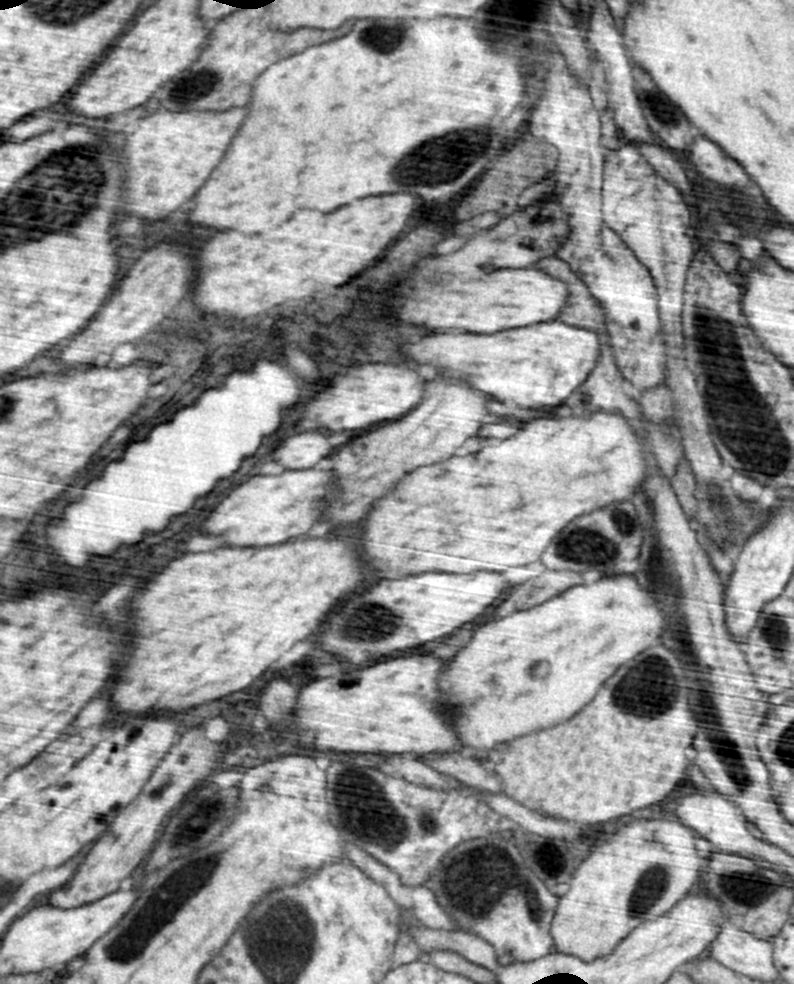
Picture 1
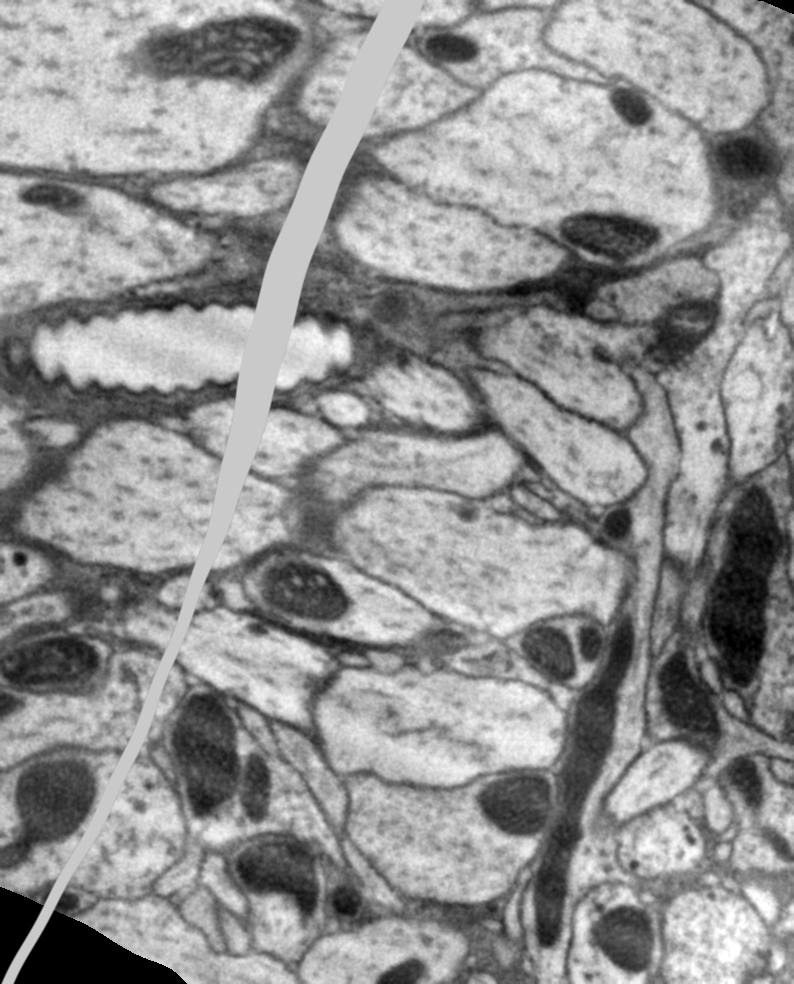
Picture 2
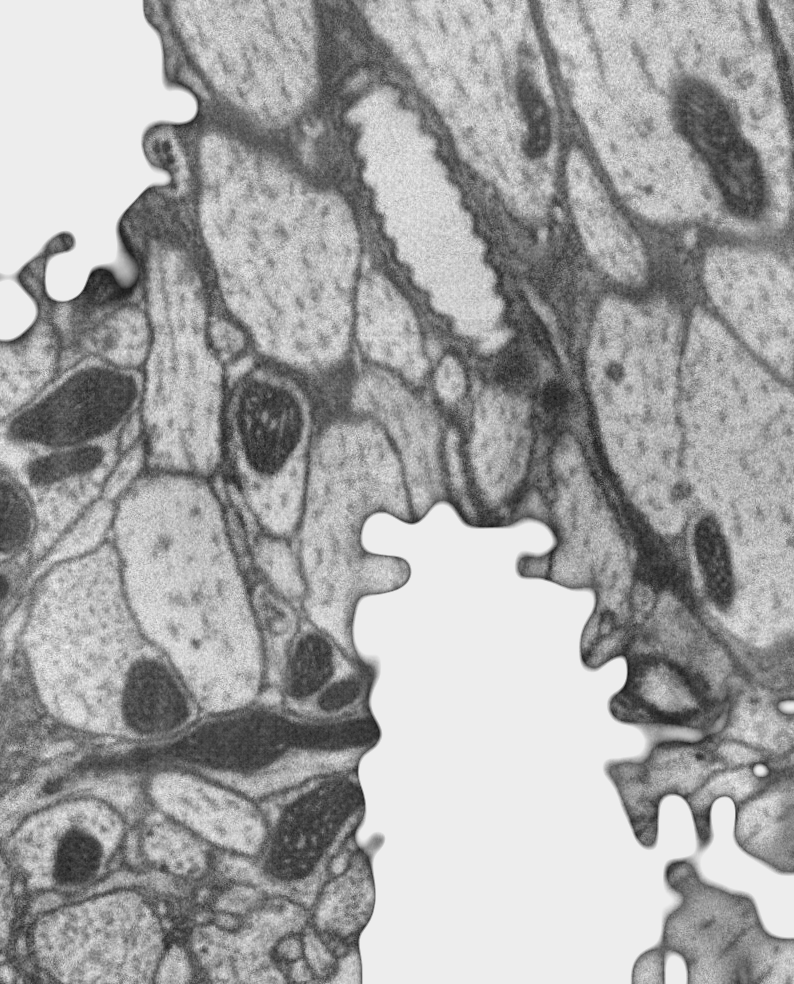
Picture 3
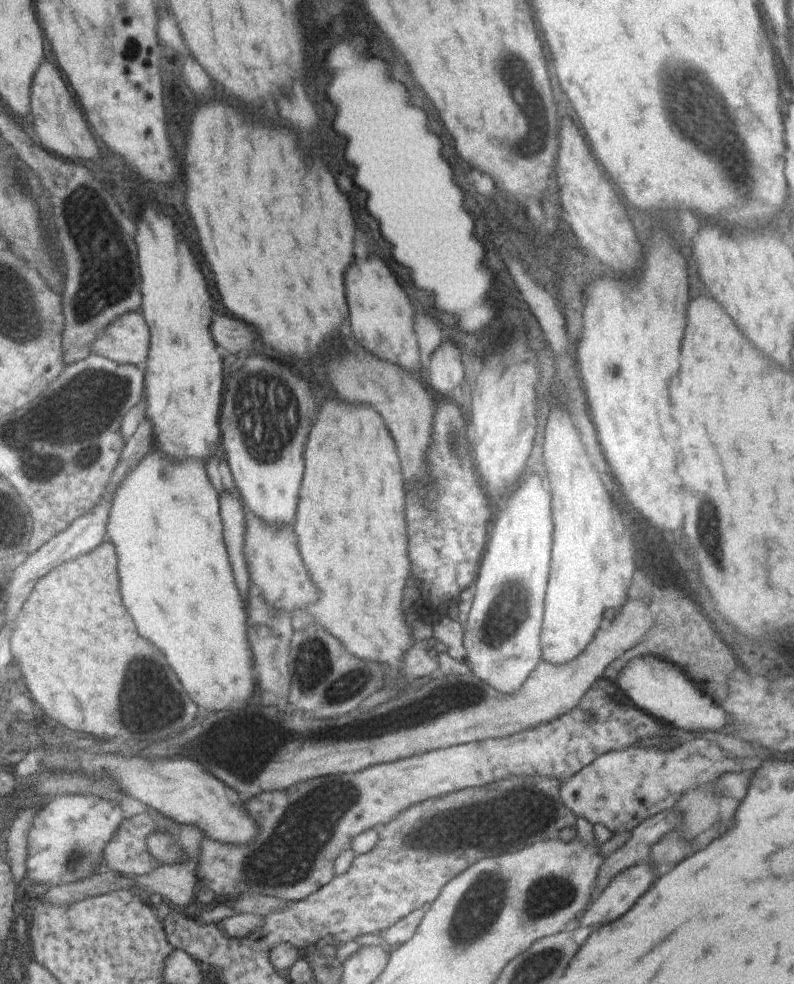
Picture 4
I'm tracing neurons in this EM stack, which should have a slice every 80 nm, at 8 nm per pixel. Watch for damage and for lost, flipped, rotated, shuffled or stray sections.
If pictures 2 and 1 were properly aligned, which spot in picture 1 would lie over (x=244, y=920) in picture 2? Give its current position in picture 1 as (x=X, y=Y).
(x=485, y=937)

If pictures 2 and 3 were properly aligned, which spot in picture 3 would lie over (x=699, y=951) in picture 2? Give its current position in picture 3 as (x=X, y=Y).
(x=93, y=934)

